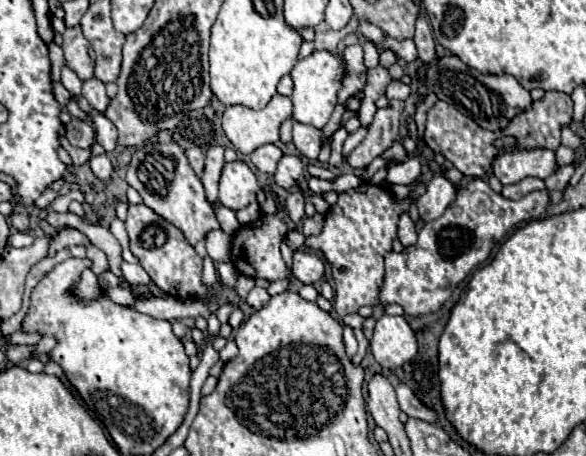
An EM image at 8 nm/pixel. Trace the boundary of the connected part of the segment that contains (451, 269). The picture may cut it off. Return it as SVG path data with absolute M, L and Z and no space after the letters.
M481 179L469 181L467 187L457 191L457 199L439 219L429 221L419 229L415 245L405 247L401 253L389 251L385 255L385 277L379 287L379 303L397 303L409 317L437 313L451 297L453 289L489 257L491 249L509 231L523 221L541 219L549 205L547 189L531 191L519 201L511 201L503 199L503 195L495 193L489 183Z

